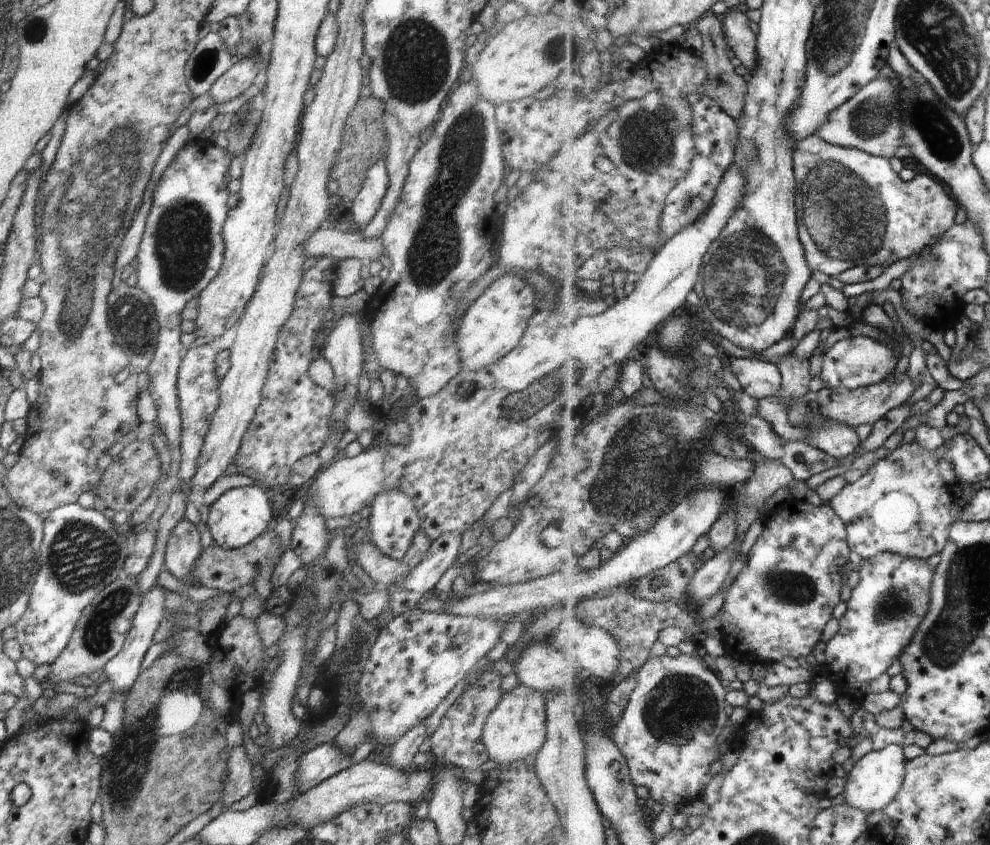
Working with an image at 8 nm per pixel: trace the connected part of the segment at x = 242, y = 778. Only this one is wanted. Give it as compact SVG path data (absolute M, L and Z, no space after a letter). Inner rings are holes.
M244 744L228 746L227 748L227 783L221 796L223 812L234 802L254 792L254 779L251 775L253 766L248 760Z

